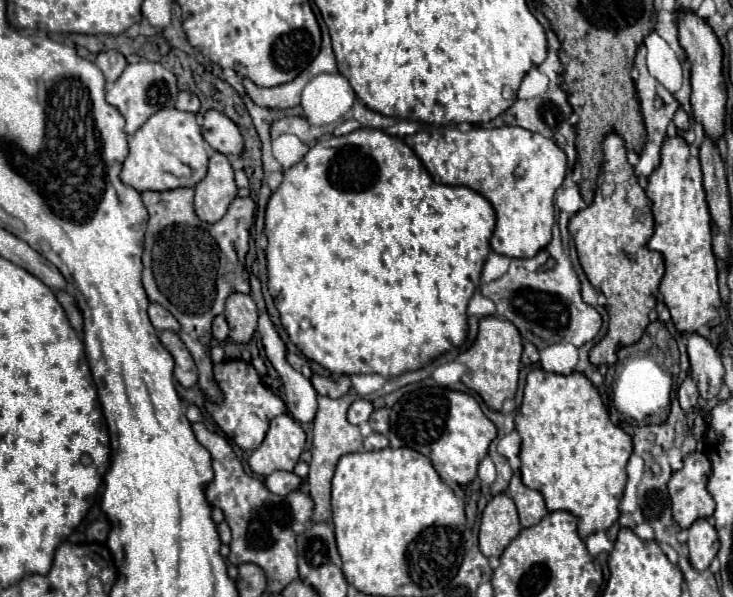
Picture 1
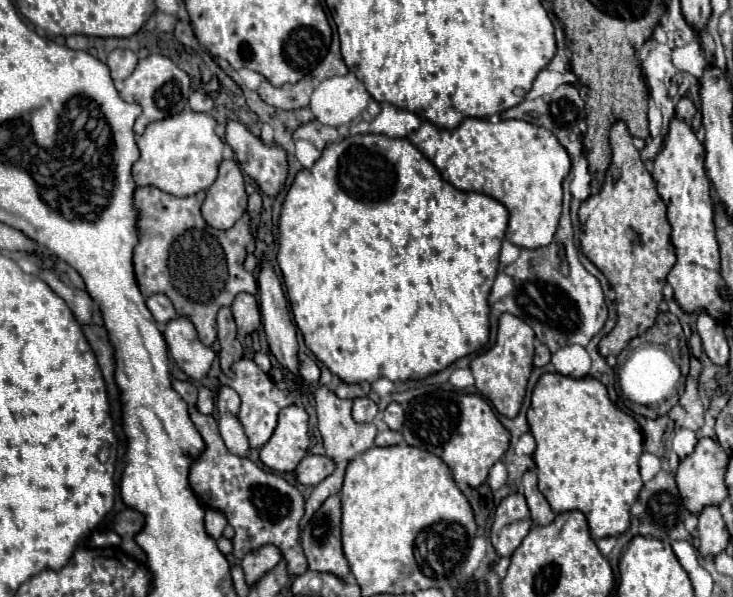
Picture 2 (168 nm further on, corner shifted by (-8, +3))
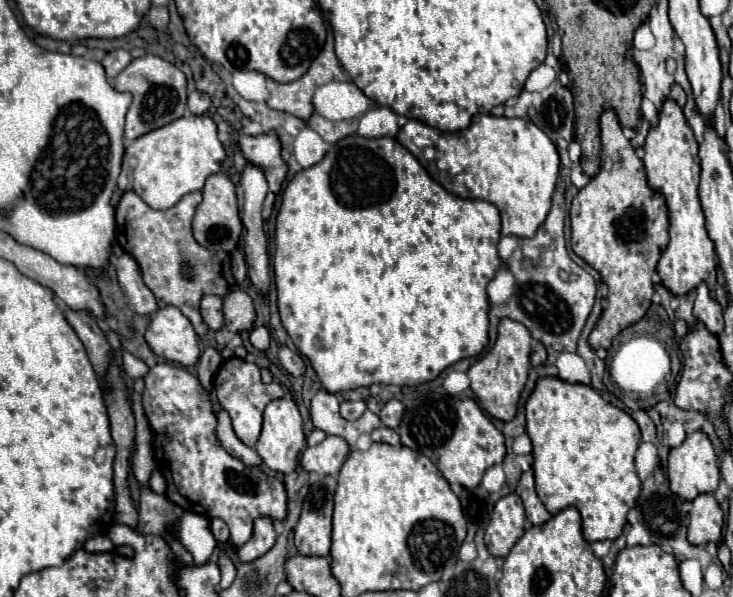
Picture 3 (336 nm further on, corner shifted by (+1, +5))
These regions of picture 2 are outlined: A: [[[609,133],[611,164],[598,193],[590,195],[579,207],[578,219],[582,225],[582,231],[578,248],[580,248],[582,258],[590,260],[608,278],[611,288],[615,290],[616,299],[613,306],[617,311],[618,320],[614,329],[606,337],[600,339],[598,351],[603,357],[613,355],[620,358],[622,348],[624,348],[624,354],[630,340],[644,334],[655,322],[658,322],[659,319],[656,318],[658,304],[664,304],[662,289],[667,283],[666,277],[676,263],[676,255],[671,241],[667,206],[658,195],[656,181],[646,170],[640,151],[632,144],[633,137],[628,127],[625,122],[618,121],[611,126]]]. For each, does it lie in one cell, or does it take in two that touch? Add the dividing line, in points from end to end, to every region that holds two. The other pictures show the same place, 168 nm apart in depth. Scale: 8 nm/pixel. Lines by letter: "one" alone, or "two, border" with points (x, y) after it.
A: one

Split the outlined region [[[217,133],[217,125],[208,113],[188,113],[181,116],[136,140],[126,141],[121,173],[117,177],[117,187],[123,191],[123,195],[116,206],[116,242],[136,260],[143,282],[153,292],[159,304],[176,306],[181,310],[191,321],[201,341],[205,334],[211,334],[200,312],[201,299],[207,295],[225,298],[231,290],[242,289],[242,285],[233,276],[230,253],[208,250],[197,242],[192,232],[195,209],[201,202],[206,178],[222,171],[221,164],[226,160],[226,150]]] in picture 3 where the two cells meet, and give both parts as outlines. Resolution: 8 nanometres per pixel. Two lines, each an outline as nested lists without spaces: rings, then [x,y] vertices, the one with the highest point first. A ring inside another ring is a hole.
[[[188,113],[136,140],[126,141],[117,187],[123,192],[135,192],[155,210],[168,210],[182,196],[202,191],[206,178],[222,171],[221,164],[226,160],[226,150],[217,133],[217,125],[208,113]]]
[[[202,191],[190,192],[168,210],[155,210],[135,192],[122,192],[116,206],[116,242],[133,257],[145,285],[161,305],[176,306],[189,318],[199,340],[211,334],[200,312],[201,299],[207,295],[225,298],[231,290],[242,289],[233,276],[230,253],[208,250],[197,242],[192,232],[195,209],[201,202]]]

